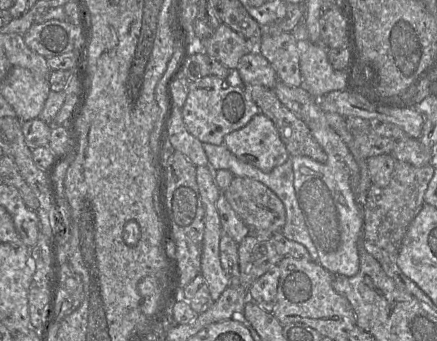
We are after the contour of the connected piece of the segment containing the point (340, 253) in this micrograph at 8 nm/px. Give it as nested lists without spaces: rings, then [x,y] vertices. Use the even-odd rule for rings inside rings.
[[[314,100],[307,125],[314,139],[327,154],[327,161],[319,163],[306,156],[292,156],[293,185],[308,233],[318,253],[318,263],[333,275],[353,277],[360,270],[359,243],[362,237],[363,216],[362,208],[357,204],[351,188],[350,177],[357,175],[359,164],[340,136],[329,126],[325,115],[326,112],[318,107],[318,100]]]

